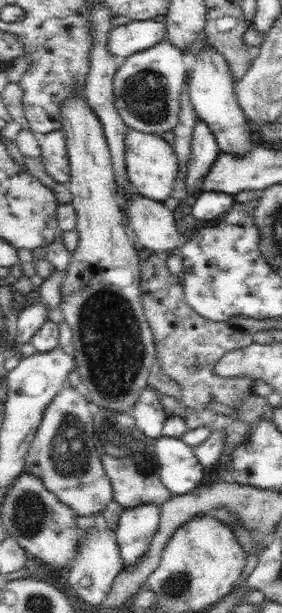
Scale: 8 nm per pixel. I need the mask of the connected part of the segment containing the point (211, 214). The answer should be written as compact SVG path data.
M204 191L193 200L192 214L200 221L214 221L230 213L236 203L231 193Z

